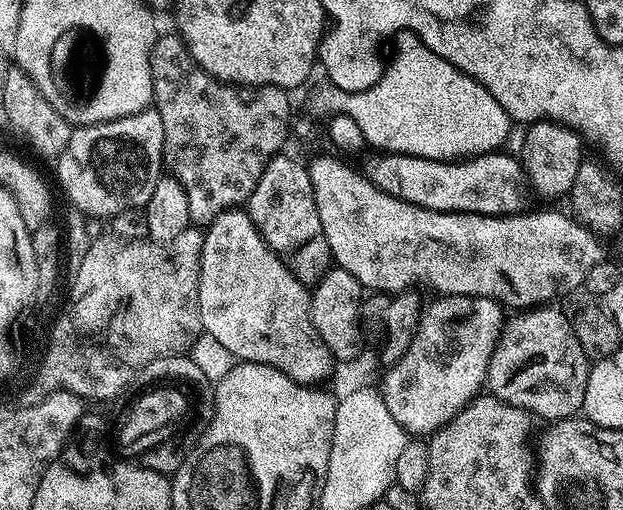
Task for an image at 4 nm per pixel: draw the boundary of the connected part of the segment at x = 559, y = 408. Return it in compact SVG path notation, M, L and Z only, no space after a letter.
M535 306L529 310L519 311L502 325L502 336L490 359L486 371L486 384L489 395L503 400L517 408L523 408L531 417L543 416L546 422L571 419L581 409L584 402L584 390L588 382L591 361L586 359L584 350L574 333L573 323L558 306Z

